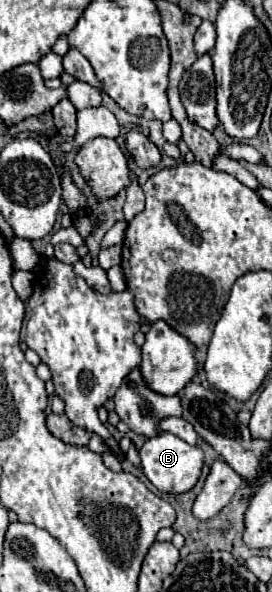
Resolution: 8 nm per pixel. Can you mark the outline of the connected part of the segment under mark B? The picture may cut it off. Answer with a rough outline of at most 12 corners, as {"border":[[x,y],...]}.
{"border":[[171,432],[139,450],[141,468],[163,494],[191,490],[203,450]]}

